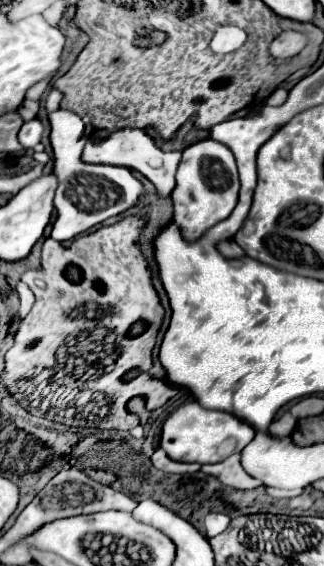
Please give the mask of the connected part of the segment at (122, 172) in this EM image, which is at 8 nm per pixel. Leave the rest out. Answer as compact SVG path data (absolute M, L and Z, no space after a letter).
M59 109L49 113L51 121L51 147L53 147L53 173L57 175L57 189L53 205L57 211L51 237L55 241L69 241L93 225L103 223L105 219L123 213L125 209L137 205L143 195L141 181L125 167L115 165L95 165L81 159L85 145L85 124L79 115Z

